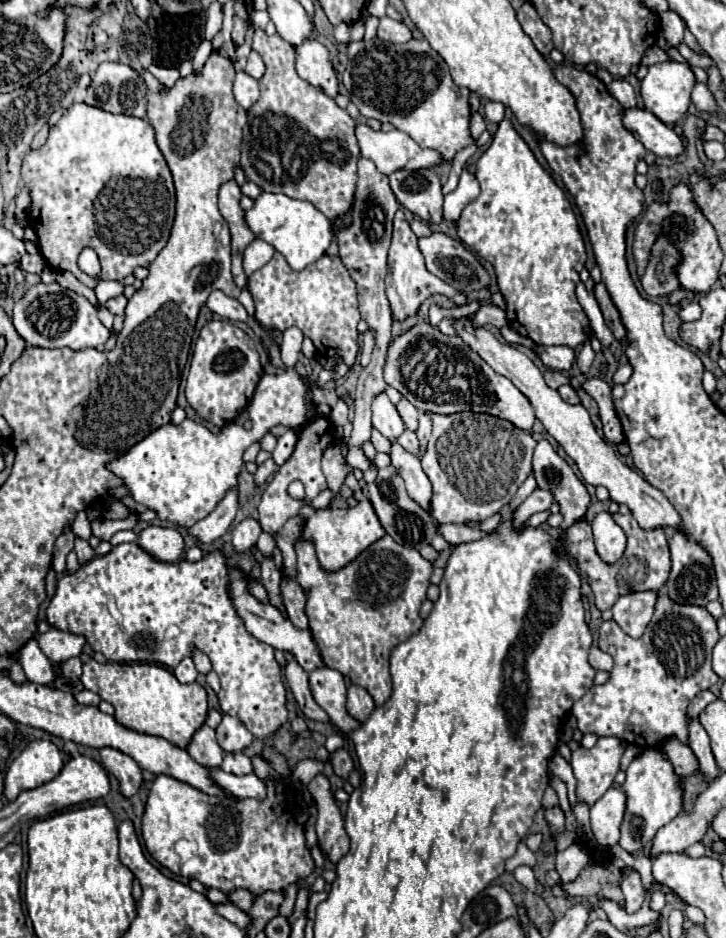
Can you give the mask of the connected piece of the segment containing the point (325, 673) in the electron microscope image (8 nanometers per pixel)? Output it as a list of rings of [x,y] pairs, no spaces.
[[[320,667],[310,673],[310,689],[316,703],[328,713],[330,721],[342,731],[352,731],[360,727],[346,711],[346,683],[340,671],[330,667]]]

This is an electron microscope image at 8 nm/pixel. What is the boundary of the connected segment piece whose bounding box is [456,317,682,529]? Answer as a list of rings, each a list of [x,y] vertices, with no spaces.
[[[468,317],[458,319],[456,323],[456,331],[458,335],[500,375],[508,377],[532,403],[536,417],[542,421],[544,429],[558,441],[558,445],[568,453],[568,457],[572,457],[584,477],[586,483],[598,487],[604,485],[610,491],[610,499],[616,503],[624,503],[630,507],[630,511],[634,513],[636,521],[640,523],[642,529],[654,529],[654,527],[664,527],[664,525],[672,525],[682,529],[682,521],[680,515],[676,513],[676,509],[672,507],[672,503],[664,497],[662,491],[658,491],[656,487],[648,485],[642,475],[638,475],[634,469],[630,469],[628,465],[624,465],[620,461],[620,457],[616,455],[614,447],[596,433],[588,411],[582,405],[570,405],[566,403],[556,389],[550,389],[544,383],[542,371],[532,363],[532,359],[528,355],[524,355],[520,349],[516,349],[510,343],[500,343],[490,331],[482,329],[474,329],[472,321]]]

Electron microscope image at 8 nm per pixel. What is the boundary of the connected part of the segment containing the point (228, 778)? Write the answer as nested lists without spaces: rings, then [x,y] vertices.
[[[212,769],[210,775],[216,781],[216,785],[220,785],[224,791],[232,793],[234,797],[240,797],[240,799],[246,799],[246,797],[262,799],[262,797],[266,797],[266,783],[254,773],[238,777],[238,775],[224,773],[222,769]]]

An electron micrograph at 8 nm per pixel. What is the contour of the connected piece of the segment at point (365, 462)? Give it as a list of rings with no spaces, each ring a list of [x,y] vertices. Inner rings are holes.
[[[351,447],[348,451],[346,461],[353,468],[358,468],[361,471],[366,471],[369,468],[370,461],[364,455],[364,452],[359,447]]]

